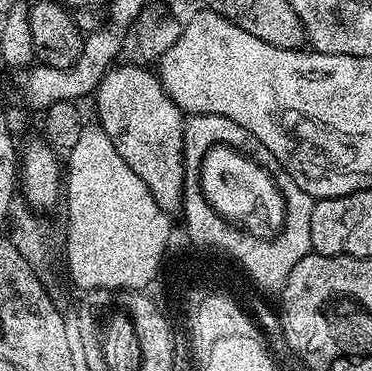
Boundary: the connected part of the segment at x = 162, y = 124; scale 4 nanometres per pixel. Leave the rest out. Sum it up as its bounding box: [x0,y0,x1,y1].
[95,65,186,211]

